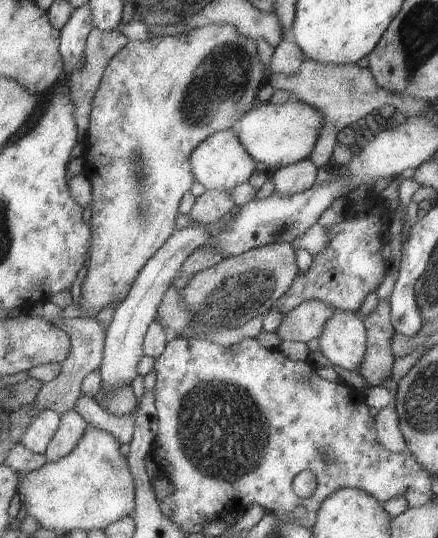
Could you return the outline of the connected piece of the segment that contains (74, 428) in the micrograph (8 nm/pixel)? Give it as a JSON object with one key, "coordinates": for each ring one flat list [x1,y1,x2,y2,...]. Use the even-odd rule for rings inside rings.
{"coordinates":[[75,408,63,412,59,428,51,438,46,451,47,462,54,462,60,460,63,456,67,456,77,446,85,428,87,428,87,422]]}

